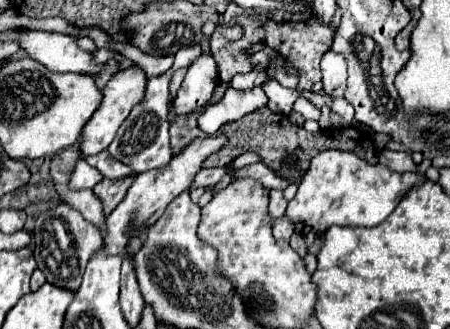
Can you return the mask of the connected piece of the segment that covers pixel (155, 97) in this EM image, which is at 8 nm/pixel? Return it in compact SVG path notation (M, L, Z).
M185 46L175 54L175 62L173 66L161 74L161 76L151 76L147 80L147 90L145 90L145 98L141 100L141 104L137 104L131 114L127 116L127 120L121 124L121 128L117 130L115 140L109 144L109 152L111 156L115 156L117 160L121 160L123 164L131 166L135 172L147 172L153 168L161 168L171 160L171 148L169 148L169 110L171 110L171 92L169 92L169 84L173 74L179 68L187 68L191 66L201 54L201 46Z

